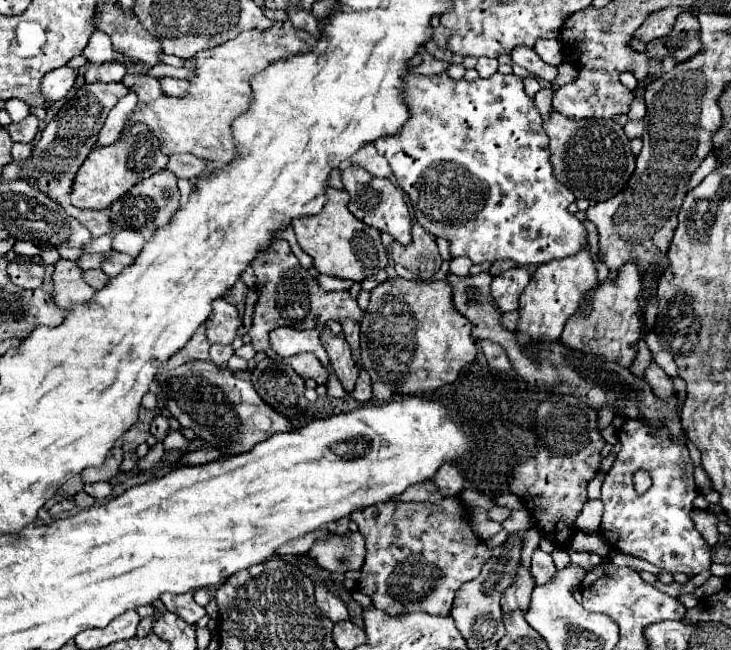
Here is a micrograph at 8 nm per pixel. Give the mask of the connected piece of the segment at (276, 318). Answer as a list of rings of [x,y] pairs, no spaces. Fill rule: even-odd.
[[[277,239],[271,241],[263,253],[251,263],[255,277],[257,277],[257,289],[259,289],[259,301],[255,305],[253,313],[253,325],[249,329],[251,345],[259,353],[271,355],[269,349],[269,331],[275,327],[287,325],[295,329],[313,329],[315,325],[325,325],[327,321],[341,321],[345,317],[353,321],[361,321],[361,309],[357,301],[349,295],[349,291],[323,291],[317,283],[317,279],[301,267],[297,257],[291,253],[291,247],[287,241]]]

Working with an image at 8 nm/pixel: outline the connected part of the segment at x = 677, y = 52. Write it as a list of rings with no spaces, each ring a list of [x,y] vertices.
[[[681,13],[675,21],[673,31],[667,37],[647,45],[647,55],[657,59],[663,59],[665,55],[673,55],[679,63],[687,61],[701,49],[697,31],[699,31],[697,19],[691,13]]]

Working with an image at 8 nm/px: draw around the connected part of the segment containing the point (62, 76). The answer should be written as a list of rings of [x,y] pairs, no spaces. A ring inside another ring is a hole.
[[[67,65],[53,69],[43,77],[41,93],[43,97],[47,97],[47,101],[59,101],[69,93],[75,79],[77,79],[77,69],[71,69]]]

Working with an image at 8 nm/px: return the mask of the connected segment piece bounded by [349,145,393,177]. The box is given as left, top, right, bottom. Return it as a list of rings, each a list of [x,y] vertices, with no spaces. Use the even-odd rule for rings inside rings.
[[[363,145],[363,149],[359,149],[355,153],[355,157],[349,157],[349,163],[367,169],[375,177],[391,177],[393,175],[391,167],[385,161],[385,157],[381,157],[375,151],[375,145]]]

